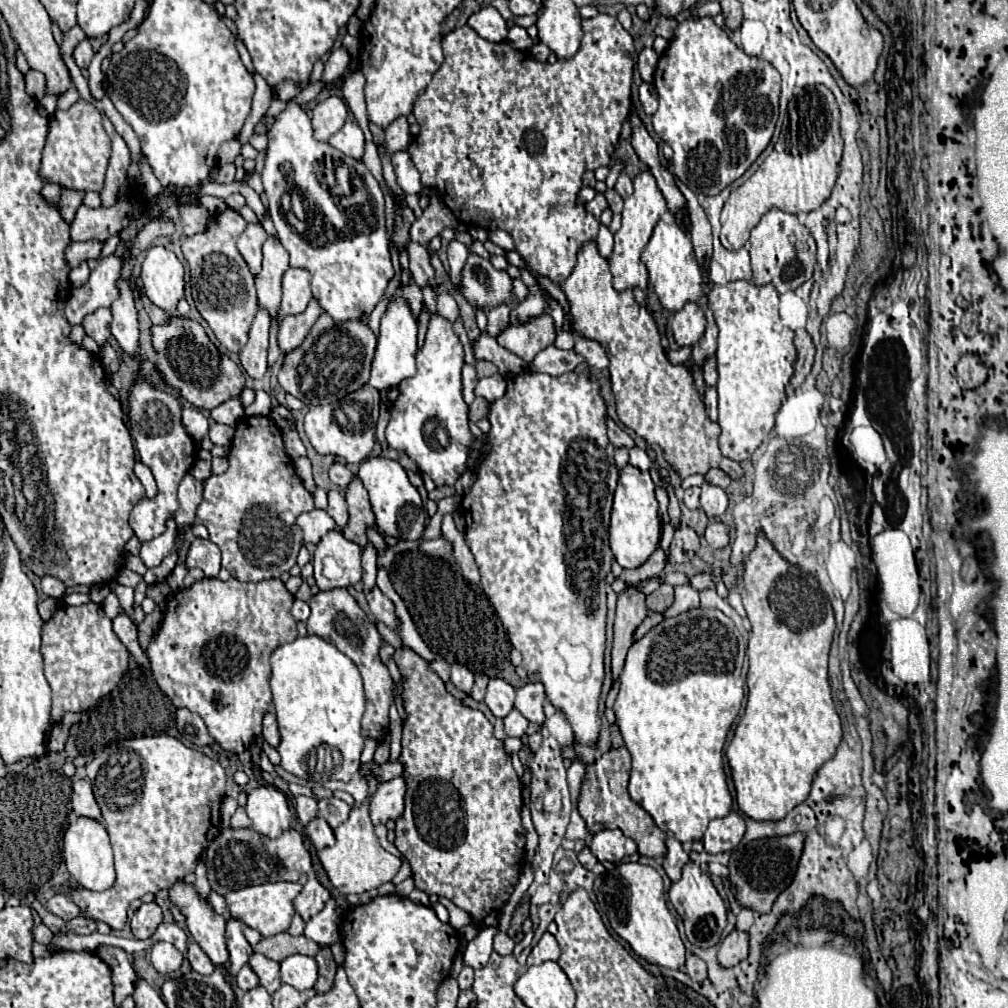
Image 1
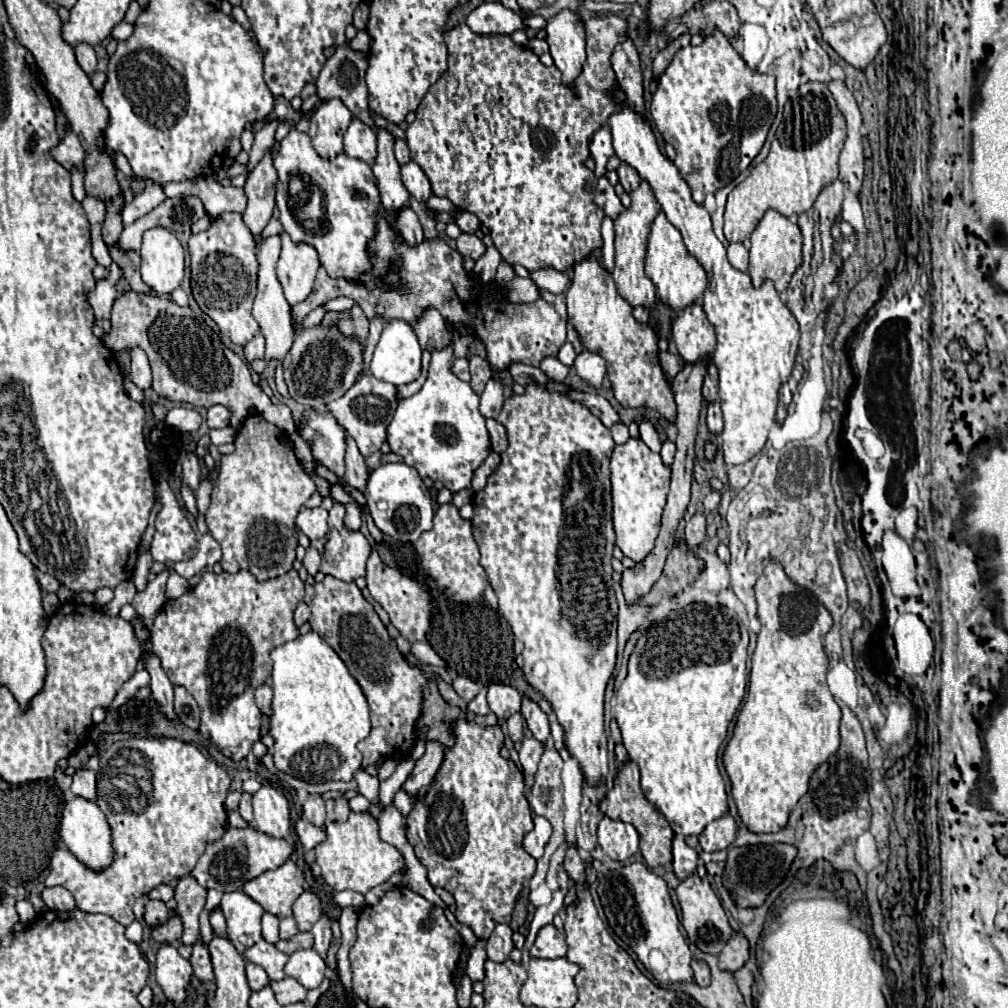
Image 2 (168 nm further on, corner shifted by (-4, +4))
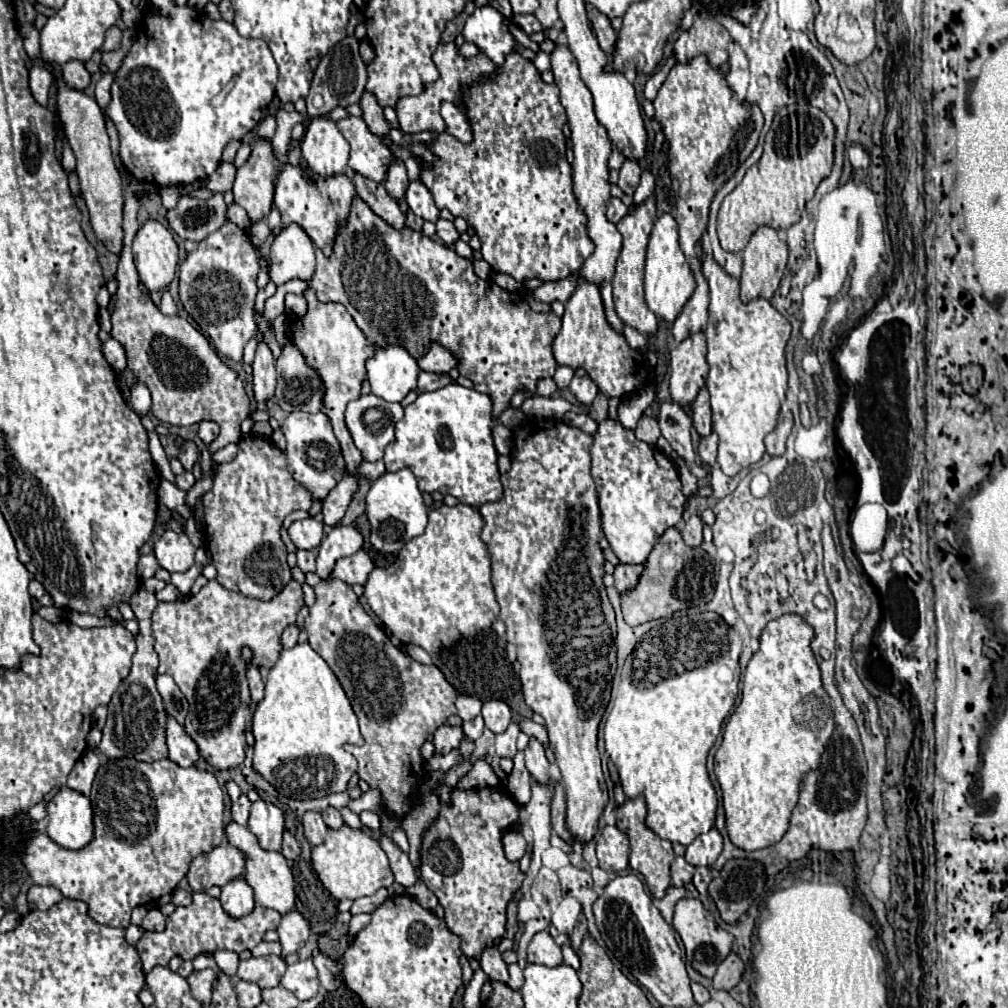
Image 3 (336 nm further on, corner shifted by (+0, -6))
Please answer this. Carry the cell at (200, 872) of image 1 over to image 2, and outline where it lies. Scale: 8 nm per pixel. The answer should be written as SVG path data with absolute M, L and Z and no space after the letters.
M196 942L196 944L194 944L190 964L192 964L194 976L196 976L200 982L212 982L212 980L214 980L210 954L208 954L208 948L206 948L202 942Z

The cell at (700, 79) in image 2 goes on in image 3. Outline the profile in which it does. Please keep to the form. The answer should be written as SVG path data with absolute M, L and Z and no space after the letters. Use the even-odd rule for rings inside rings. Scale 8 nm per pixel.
M704 54L694 56L688 62L674 64L654 98L654 110L654 120L662 126L664 142L668 142L668 172L672 176L676 196L674 220L680 228L680 246L698 282L694 296L688 300L672 328L674 340L680 342L684 336L704 330L708 324L708 288L704 276L700 276L698 256L702 252L700 238L704 236L704 228L708 224L710 202L756 148L764 116L758 104L738 102L734 98L722 70L712 66ZM682 180L690 182L690 190L684 196L678 194Z

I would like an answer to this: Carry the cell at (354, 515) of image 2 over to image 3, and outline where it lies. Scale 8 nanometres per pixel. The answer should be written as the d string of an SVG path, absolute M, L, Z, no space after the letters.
M334 526L320 544L320 552L316 558L316 574L320 578L328 578L332 564L338 558L352 556L362 548L362 534L356 526Z

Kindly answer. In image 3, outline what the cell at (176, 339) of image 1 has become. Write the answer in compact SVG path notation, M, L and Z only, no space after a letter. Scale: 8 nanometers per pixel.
M132 182L126 188L124 202L124 248L120 252L116 280L116 306L112 312L112 332L128 360L128 368L144 382L152 392L152 414L166 424L188 426L202 420L214 420L220 424L220 436L209 445L209 448L224 448L230 442L238 442L242 437L240 426L248 416L250 398L246 394L240 376L228 368L210 346L210 342L184 318L162 314L152 300L138 288L140 278L132 262L132 240L138 232L136 212L138 200L134 198L136 190L156 190L154 184Z

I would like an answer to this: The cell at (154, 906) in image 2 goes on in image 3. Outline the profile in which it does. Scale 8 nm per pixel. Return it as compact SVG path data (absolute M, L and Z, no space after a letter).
M152 908L152 910L148 910L148 914L142 920L142 928L150 930L150 932L162 932L164 922L166 922L166 918L162 916L162 912L158 908Z

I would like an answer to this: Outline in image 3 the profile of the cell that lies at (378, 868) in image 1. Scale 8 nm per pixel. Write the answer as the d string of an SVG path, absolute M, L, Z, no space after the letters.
M344 824L340 830L330 830L320 846L312 848L312 868L316 870L324 888L336 900L356 900L362 896L372 896L380 888L390 888L394 884L394 874L390 870L386 852L378 842L362 830L352 830Z

